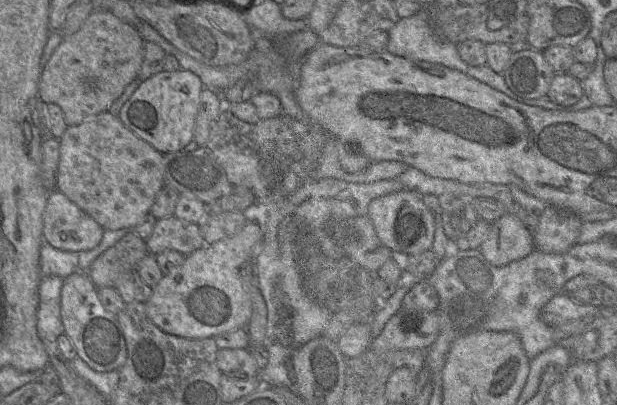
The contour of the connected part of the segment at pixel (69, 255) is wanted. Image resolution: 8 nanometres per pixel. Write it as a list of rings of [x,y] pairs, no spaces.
[[[44,242],[40,254],[40,269],[43,276],[66,278],[78,271],[78,253],[63,251]]]

